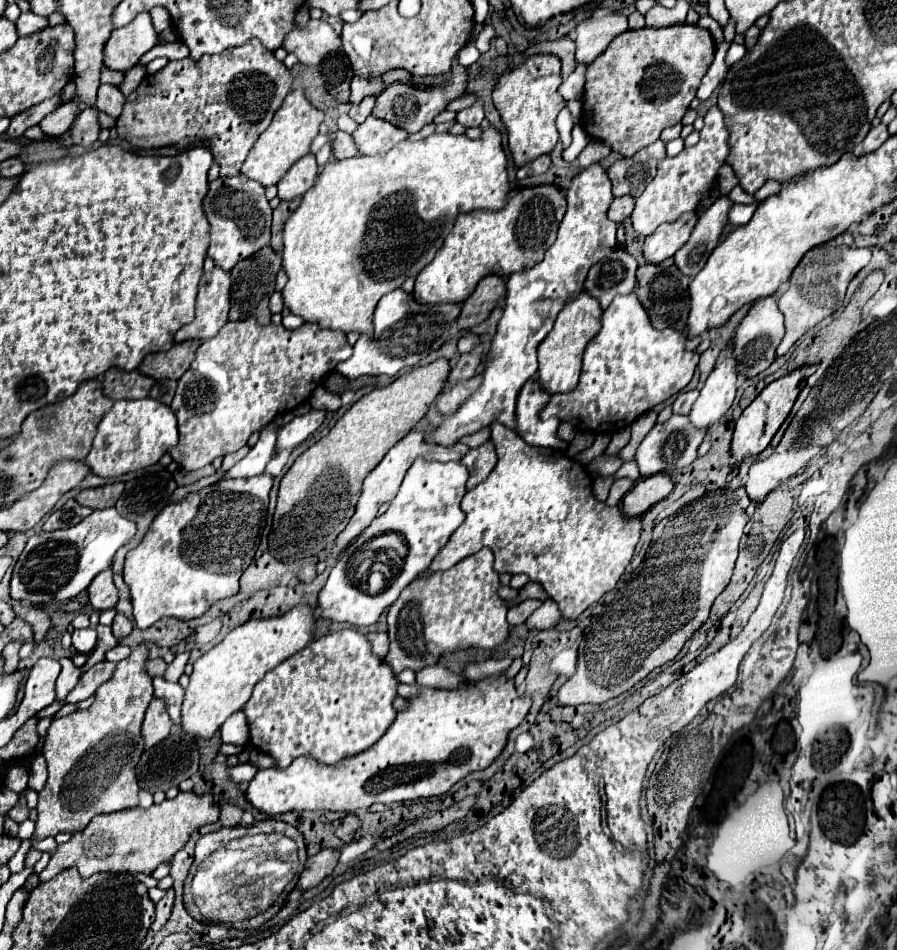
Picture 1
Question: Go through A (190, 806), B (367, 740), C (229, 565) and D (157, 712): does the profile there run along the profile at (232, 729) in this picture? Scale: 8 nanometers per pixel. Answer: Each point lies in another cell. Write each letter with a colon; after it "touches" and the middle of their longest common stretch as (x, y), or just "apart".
A: apart
B: touches (247, 724)
C: apart
D: apart

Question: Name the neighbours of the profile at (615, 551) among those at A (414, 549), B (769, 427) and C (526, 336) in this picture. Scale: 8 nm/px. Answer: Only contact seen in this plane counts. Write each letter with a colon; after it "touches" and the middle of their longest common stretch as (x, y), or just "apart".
A: touches (450, 535)
B: apart
C: touches (503, 425)

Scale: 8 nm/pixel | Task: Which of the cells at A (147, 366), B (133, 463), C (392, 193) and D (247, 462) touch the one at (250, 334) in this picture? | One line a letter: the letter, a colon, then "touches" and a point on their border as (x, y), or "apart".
A: touches (185, 370)
B: touches (177, 428)
C: touches (324, 327)
D: touches (276, 417)

